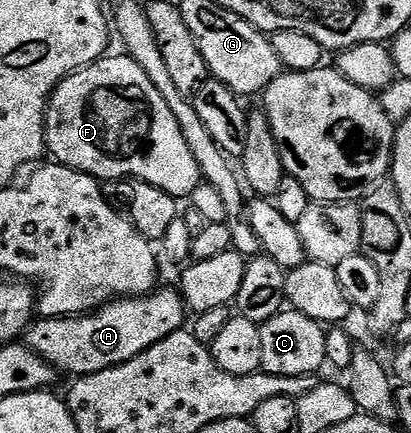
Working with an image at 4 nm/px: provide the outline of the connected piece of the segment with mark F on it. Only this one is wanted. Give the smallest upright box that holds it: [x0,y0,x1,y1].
[46,55,201,197]

